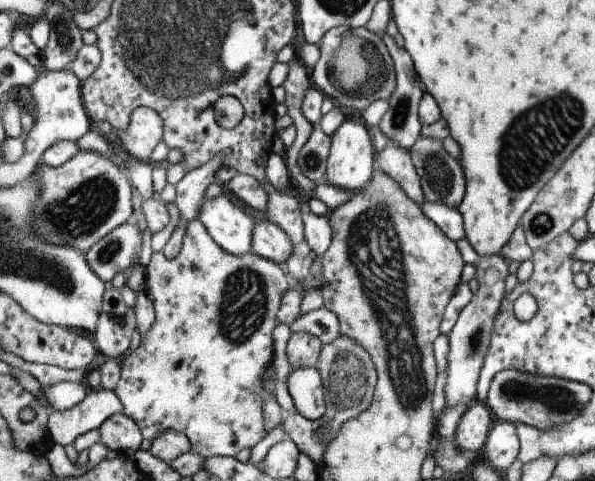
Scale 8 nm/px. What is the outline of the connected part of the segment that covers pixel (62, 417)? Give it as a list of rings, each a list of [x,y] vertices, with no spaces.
[[[92,389],[80,405],[66,411],[52,411],[48,431],[56,445],[76,445],[78,437],[102,429],[102,423],[118,413],[126,413],[126,407],[116,391]]]

